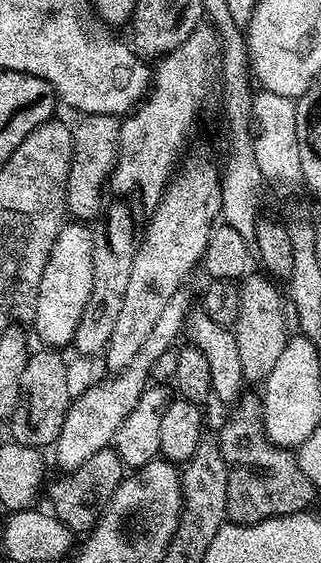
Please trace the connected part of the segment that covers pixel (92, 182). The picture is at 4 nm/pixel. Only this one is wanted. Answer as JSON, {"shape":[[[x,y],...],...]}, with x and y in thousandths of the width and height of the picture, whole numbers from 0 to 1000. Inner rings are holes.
{"shape":[[[280,201],[246,210],[249,217],[224,229],[224,288],[218,311],[206,318],[209,377],[227,387],[274,389],[315,377],[324,357],[324,336],[340,334],[349,300],[361,295],[368,247],[374,245],[377,210],[355,204]]]}

